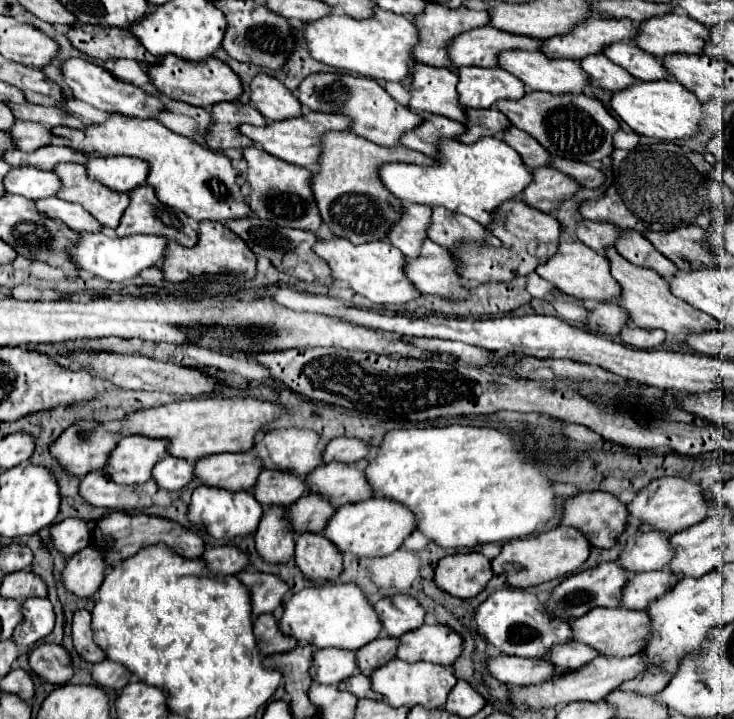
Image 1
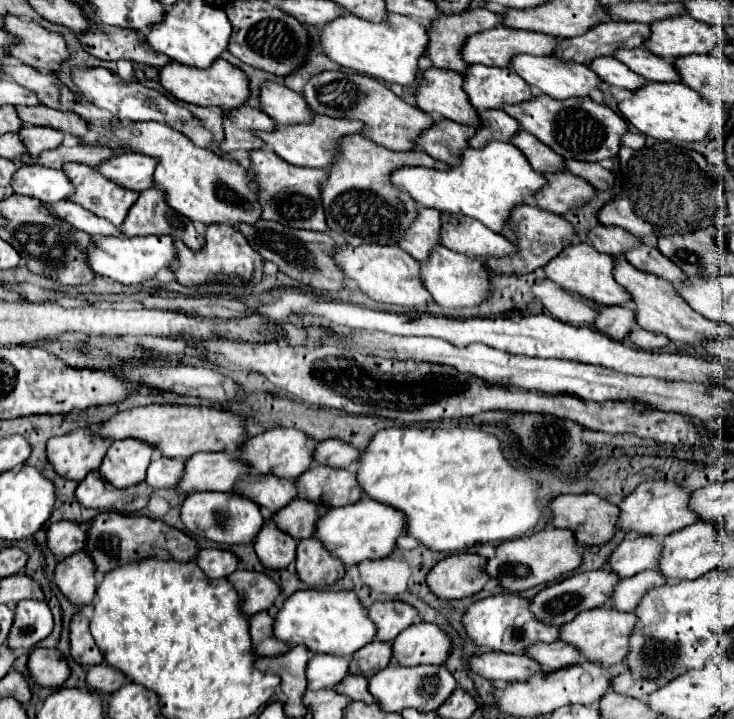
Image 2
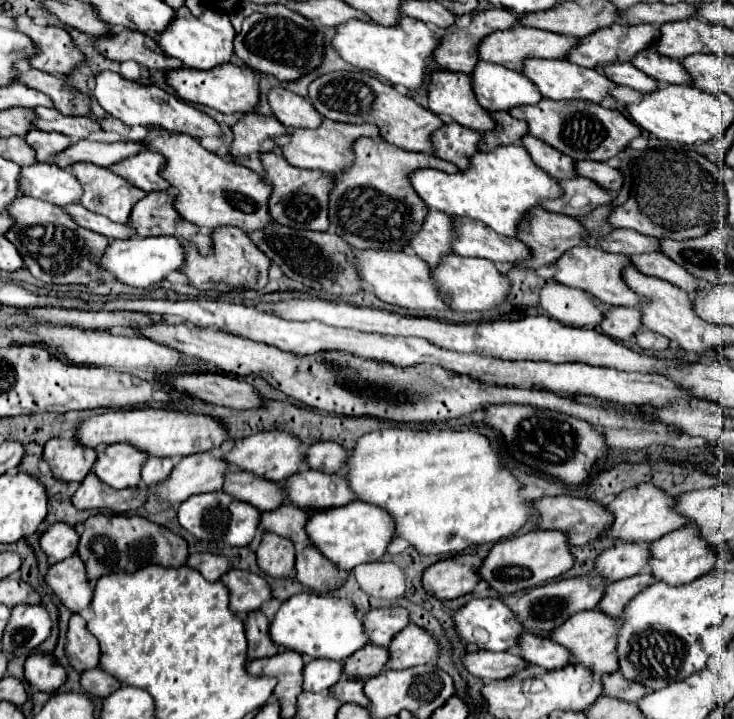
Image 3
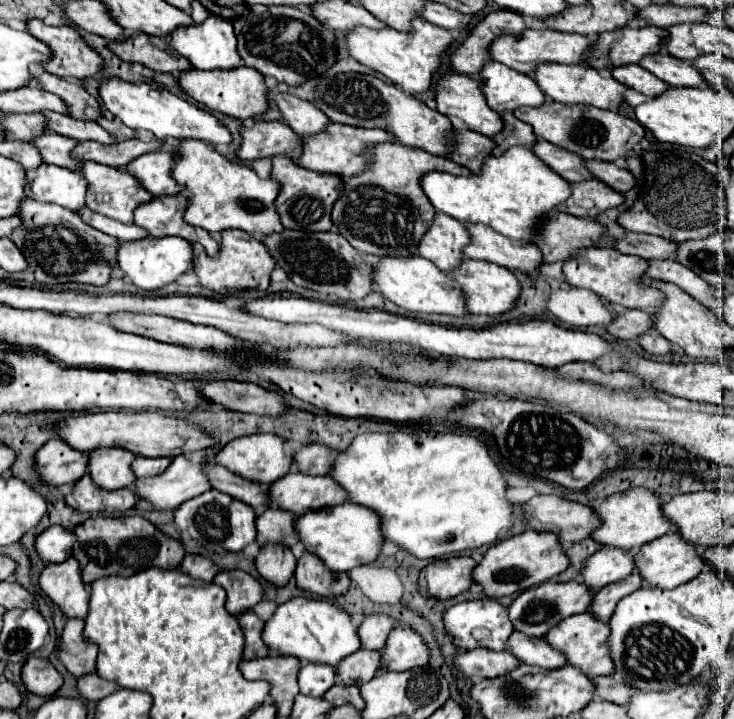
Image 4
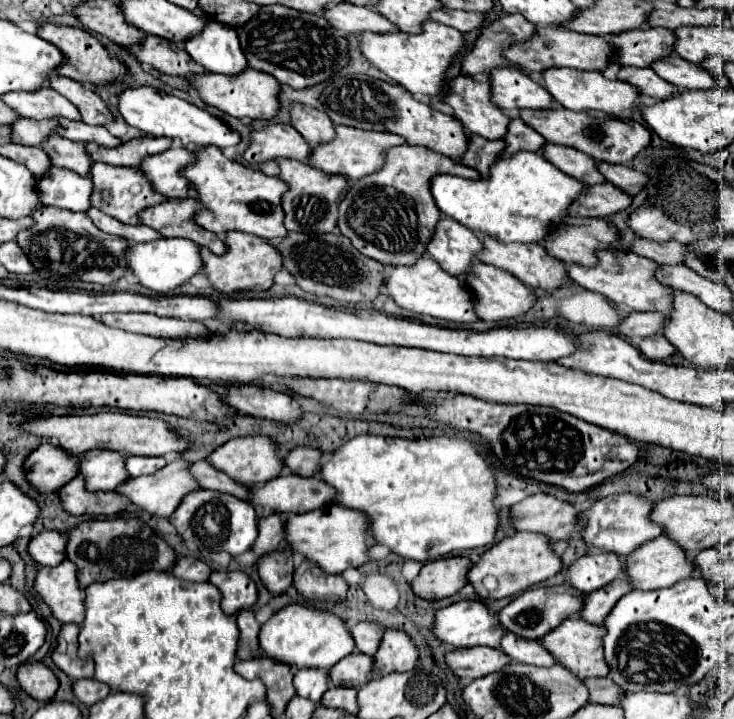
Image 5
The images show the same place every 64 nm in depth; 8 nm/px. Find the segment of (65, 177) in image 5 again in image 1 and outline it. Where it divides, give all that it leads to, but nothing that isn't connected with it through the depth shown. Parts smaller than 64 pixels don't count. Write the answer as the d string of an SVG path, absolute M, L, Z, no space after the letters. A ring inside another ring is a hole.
M32 166L12 168L4 176L4 190L8 194L26 196L28 200L40 200L54 196L60 190L60 180L56 180L56 174Z

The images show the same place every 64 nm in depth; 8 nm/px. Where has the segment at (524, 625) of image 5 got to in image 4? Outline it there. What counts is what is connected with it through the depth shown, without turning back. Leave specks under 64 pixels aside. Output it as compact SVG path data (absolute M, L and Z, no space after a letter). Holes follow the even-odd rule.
M544 582L540 586L524 590L510 606L508 606L508 616L518 632L524 632L528 636L546 636L550 628L560 624L564 618L580 614L584 610L590 610L594 590L588 588L586 584L580 582Z

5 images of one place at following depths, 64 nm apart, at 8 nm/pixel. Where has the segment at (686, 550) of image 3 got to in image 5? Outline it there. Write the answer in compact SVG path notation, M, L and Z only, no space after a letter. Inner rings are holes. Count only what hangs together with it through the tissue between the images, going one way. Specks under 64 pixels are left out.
M658 536L640 548L636 548L632 554L624 556L626 562L626 574L630 576L632 584L636 584L638 590L658 590L658 588L670 588L672 584L690 578L696 572L694 562L688 558L688 554L668 536Z

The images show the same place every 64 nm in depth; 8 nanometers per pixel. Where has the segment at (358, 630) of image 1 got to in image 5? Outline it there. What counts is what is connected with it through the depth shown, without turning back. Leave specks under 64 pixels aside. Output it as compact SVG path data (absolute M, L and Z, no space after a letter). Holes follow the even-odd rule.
M292 602L280 608L260 630L260 644L268 658L276 658L292 668L324 668L330 670L344 656L352 654L356 642L350 628L330 610L320 610L308 604Z

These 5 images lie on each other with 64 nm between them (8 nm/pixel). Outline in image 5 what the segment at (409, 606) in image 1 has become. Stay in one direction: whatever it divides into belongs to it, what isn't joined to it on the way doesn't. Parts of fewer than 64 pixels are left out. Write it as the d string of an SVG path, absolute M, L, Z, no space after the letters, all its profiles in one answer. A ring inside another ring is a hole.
M360 622L360 624L352 626L352 636L356 638L358 652L366 652L368 656L374 656L382 642L384 628L378 626L376 622Z

